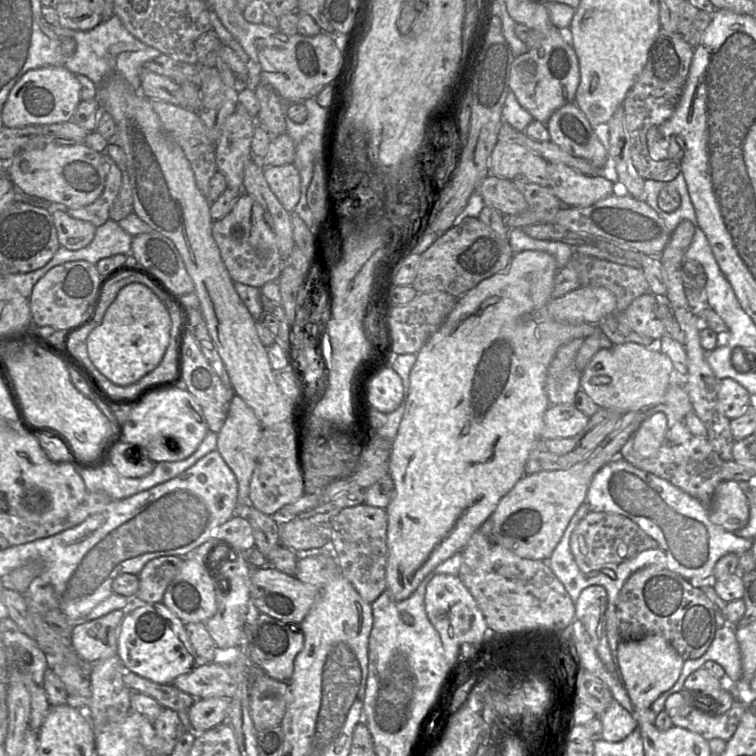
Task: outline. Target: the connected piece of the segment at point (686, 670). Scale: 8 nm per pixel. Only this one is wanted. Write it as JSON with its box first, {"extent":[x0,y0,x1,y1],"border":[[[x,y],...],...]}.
{"extent":[651,624,742,715],"border":[[[726,624],[717,629],[707,651],[700,658],[684,661],[681,674],[676,683],[652,703],[651,710],[656,715],[664,710],[667,698],[675,692],[684,690],[687,677],[703,667],[708,660],[715,661],[724,668],[727,682],[738,682],[742,677],[742,664],[740,647],[735,632],[735,627],[732,624]]]}

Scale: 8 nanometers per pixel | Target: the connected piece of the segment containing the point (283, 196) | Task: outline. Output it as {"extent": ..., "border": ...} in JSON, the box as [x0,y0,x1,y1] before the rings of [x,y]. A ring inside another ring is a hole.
{"extent":[264,164,301,212],"border":[[[291,164],[264,169],[264,177],[271,191],[288,212],[293,212],[300,199],[301,178],[297,167]]]}

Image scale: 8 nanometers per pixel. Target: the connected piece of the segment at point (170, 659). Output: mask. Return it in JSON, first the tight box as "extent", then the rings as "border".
{"extent":[117,602,200,684],"border":[[[163,602],[147,603],[124,615],[118,631],[117,654],[130,671],[159,684],[172,684],[175,678],[189,673],[200,662],[185,631],[185,624]]]}

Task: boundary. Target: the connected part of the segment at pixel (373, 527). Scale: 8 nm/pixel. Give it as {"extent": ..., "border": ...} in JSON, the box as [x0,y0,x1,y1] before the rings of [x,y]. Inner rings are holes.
{"extent":[329,503,387,604],"border":[[[365,503],[343,509],[332,520],[332,539],[329,546],[332,555],[342,576],[370,604],[387,588],[387,526],[386,509]]]}

